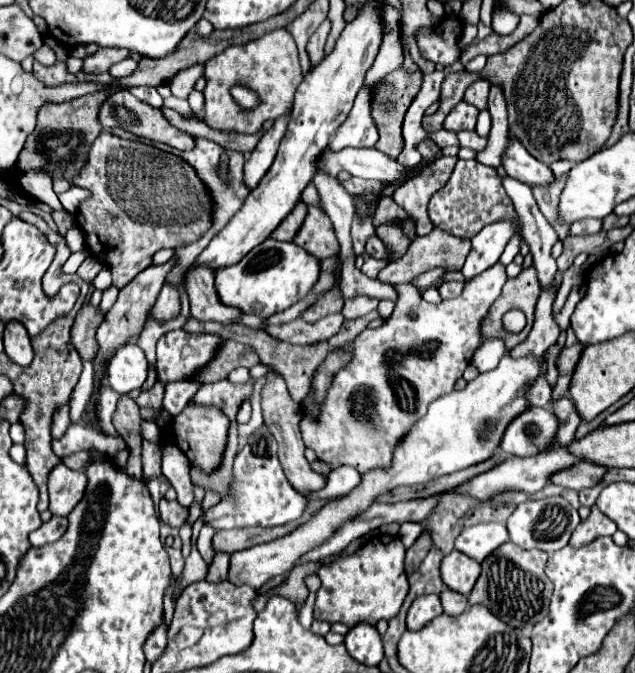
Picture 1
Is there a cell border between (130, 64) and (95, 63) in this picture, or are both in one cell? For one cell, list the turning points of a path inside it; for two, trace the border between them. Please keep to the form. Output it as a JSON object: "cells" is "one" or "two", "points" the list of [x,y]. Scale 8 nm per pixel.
{"cells":"two","points":[[108,72],[112,65],[115,65],[116,63],[119,63],[120,61],[129,58]]}

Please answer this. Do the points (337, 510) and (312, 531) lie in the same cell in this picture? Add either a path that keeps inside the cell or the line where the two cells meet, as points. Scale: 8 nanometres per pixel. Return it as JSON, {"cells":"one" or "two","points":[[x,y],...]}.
{"cells":"one","points":[[324,521]]}

